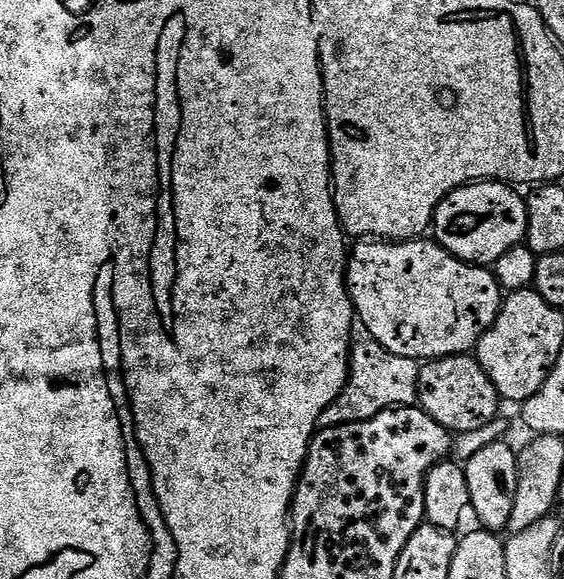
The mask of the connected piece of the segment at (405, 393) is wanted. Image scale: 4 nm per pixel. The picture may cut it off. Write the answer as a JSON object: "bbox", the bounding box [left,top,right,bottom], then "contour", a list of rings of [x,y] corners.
{"bbox":[320,340,421,429],"contour":[[[357,340],[350,350],[348,384],[339,390],[340,394],[332,402],[329,400],[325,404],[320,416],[320,429],[349,425],[351,421],[365,421],[382,411],[395,409],[397,405],[417,404],[416,388],[421,362],[394,355],[374,340],[363,340]]]}

